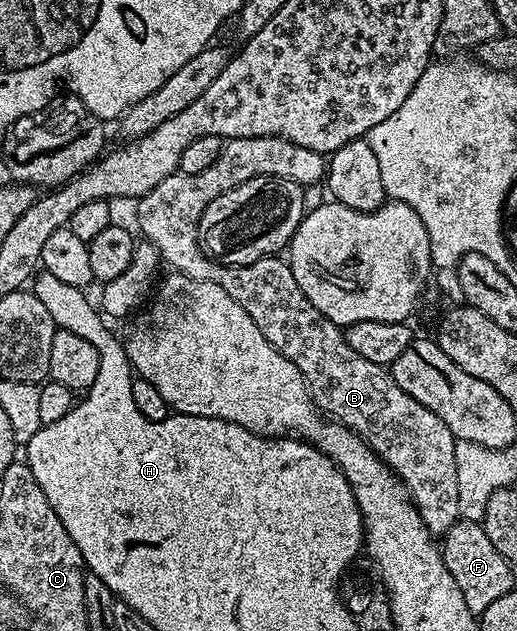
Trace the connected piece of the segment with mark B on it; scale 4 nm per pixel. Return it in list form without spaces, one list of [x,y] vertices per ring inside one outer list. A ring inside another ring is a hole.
[[[232,137],[223,144],[220,155],[216,155],[216,163],[212,167],[200,171],[200,175],[188,175],[184,172],[173,173],[164,183],[156,183],[152,191],[148,191],[143,197],[137,198],[138,225],[142,228],[141,236],[151,241],[156,247],[159,258],[171,266],[171,270],[182,273],[188,279],[200,279],[204,283],[216,283],[216,287],[224,287],[228,295],[248,315],[252,315],[252,323],[260,327],[264,339],[280,351],[300,371],[300,375],[306,381],[307,389],[312,391],[313,400],[319,409],[325,411],[333,420],[341,425],[347,425],[352,432],[358,434],[365,441],[366,446],[380,458],[402,480],[406,490],[410,493],[410,499],[418,509],[420,519],[429,527],[431,534],[445,534],[448,527],[452,527],[459,520],[458,508],[460,507],[460,487],[456,487],[456,438],[450,428],[424,403],[412,399],[408,391],[400,391],[396,383],[390,377],[389,368],[368,363],[368,359],[357,357],[350,352],[345,336],[333,328],[326,327],[323,333],[318,333],[320,318],[316,307],[308,303],[308,295],[300,291],[300,283],[292,275],[289,264],[277,256],[266,257],[251,265],[221,265],[218,261],[206,256],[206,252],[198,245],[198,224],[200,215],[208,207],[212,199],[224,195],[224,191],[232,191],[247,177],[279,177],[280,179],[292,179],[296,184],[303,187],[311,187],[323,180],[326,176],[327,158],[316,151],[308,151],[308,147],[300,147],[283,137]]]

